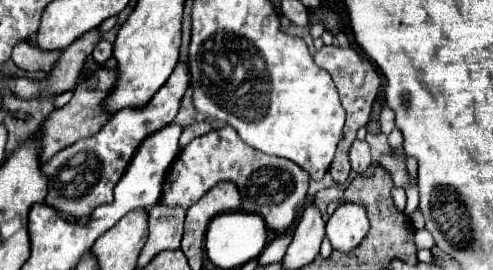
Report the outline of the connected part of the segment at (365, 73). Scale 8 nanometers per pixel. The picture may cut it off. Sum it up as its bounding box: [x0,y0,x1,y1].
[314,46,382,184]

